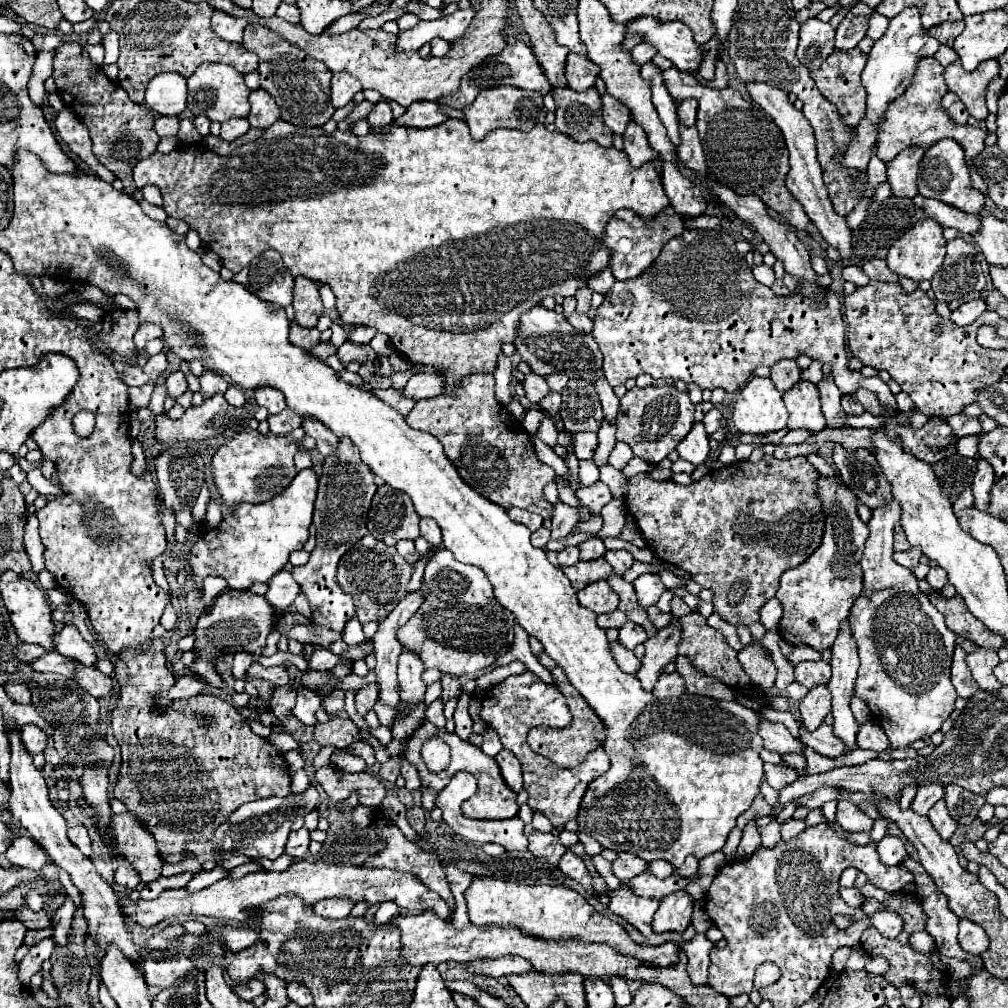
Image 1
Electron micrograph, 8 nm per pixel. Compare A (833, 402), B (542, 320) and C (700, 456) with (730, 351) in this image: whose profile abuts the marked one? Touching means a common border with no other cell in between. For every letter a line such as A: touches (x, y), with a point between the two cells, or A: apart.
A: touches (836, 385)
B: touches (599, 350)
C: apart

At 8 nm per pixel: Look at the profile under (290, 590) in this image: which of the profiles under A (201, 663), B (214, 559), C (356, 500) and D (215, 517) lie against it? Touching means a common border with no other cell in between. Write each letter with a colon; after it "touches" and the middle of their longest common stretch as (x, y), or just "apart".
A: touches (270, 606)
B: touches (274, 574)
C: touches (296, 582)
D: apart

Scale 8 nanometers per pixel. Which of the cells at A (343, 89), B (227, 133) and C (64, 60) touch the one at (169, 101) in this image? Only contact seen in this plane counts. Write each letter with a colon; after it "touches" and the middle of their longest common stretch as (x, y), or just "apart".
A: apart
B: apart
C: touches (149, 109)

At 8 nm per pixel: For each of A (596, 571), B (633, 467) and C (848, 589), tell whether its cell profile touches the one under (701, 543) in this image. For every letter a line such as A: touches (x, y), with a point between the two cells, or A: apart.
A: apart
B: touches (637, 473)
C: touches (821, 535)

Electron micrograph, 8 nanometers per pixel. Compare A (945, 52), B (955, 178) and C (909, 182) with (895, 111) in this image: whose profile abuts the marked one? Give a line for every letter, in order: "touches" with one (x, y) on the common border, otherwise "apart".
A: touches (939, 61)
B: touches (965, 158)
C: touches (906, 148)

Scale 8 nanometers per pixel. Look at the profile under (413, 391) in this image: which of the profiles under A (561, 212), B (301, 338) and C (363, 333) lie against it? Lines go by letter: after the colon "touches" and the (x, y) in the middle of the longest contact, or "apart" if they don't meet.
A: touches (442, 380)
B: apart
C: apart

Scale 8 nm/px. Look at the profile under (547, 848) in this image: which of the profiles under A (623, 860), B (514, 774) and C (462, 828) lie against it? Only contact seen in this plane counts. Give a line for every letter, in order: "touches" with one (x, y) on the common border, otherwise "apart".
A: apart
B: apart
C: touches (526, 837)

